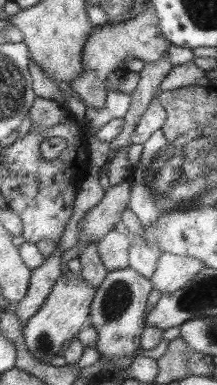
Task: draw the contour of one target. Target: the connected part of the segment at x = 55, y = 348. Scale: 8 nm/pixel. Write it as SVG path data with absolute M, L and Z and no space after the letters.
M72 272L61 273L60 277L50 288L50 293L43 301L43 305L23 329L23 339L28 353L38 362L48 364L50 359L60 354L64 342L77 336L82 323L89 315L89 306L93 300L95 289L80 274Z

